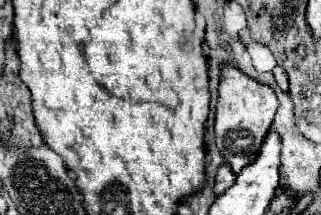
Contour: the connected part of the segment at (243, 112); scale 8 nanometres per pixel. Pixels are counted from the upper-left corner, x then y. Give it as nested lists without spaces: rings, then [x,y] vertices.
[[[223,65],[219,81],[219,103],[215,115],[215,143],[225,161],[231,165],[233,173],[249,165],[261,147],[263,137],[267,135],[273,115],[277,111],[277,95],[271,85],[259,83],[245,75],[233,65]]]

